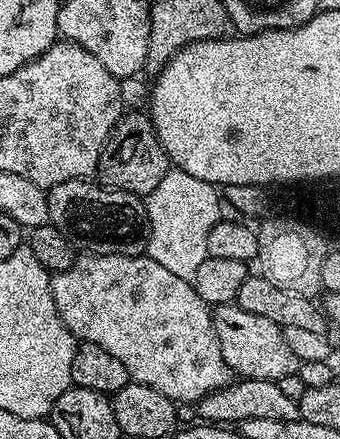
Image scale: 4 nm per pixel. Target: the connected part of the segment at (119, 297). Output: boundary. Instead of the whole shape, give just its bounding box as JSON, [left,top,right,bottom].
[51,252,230,404]

